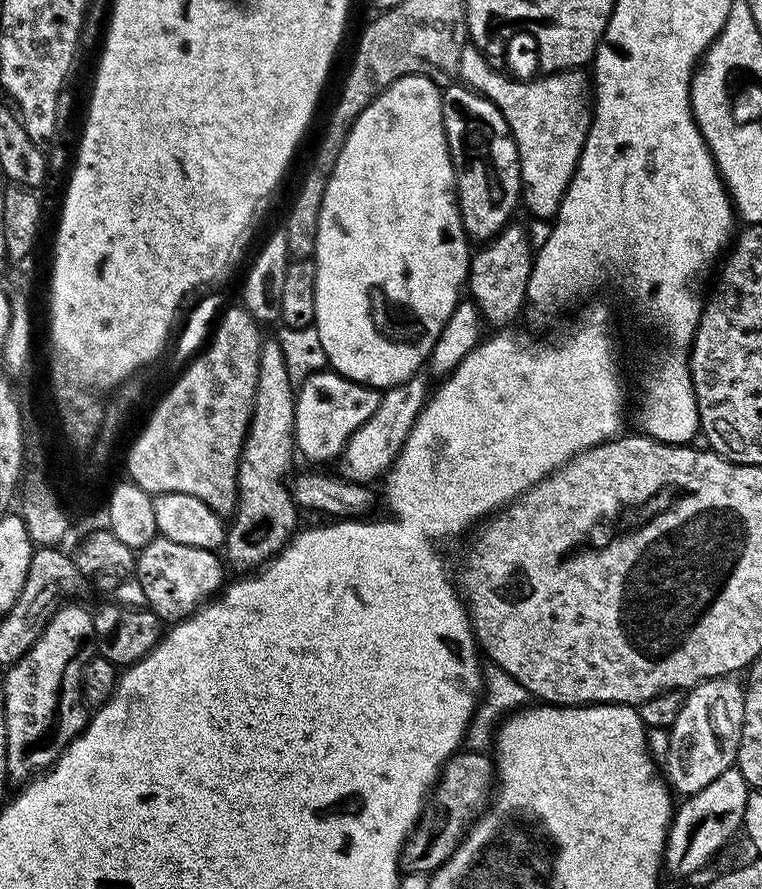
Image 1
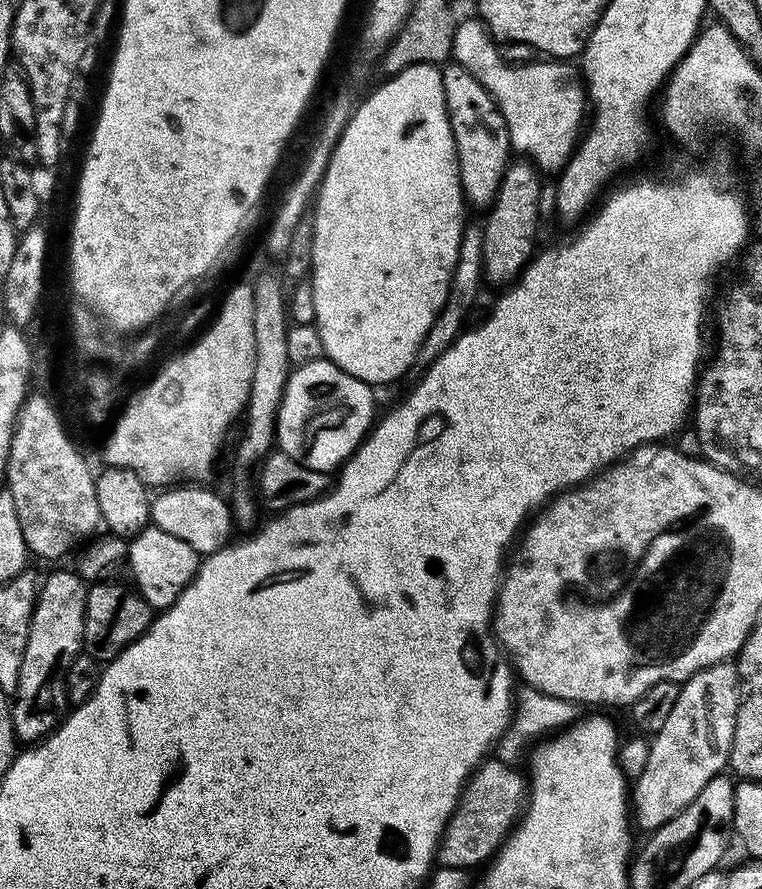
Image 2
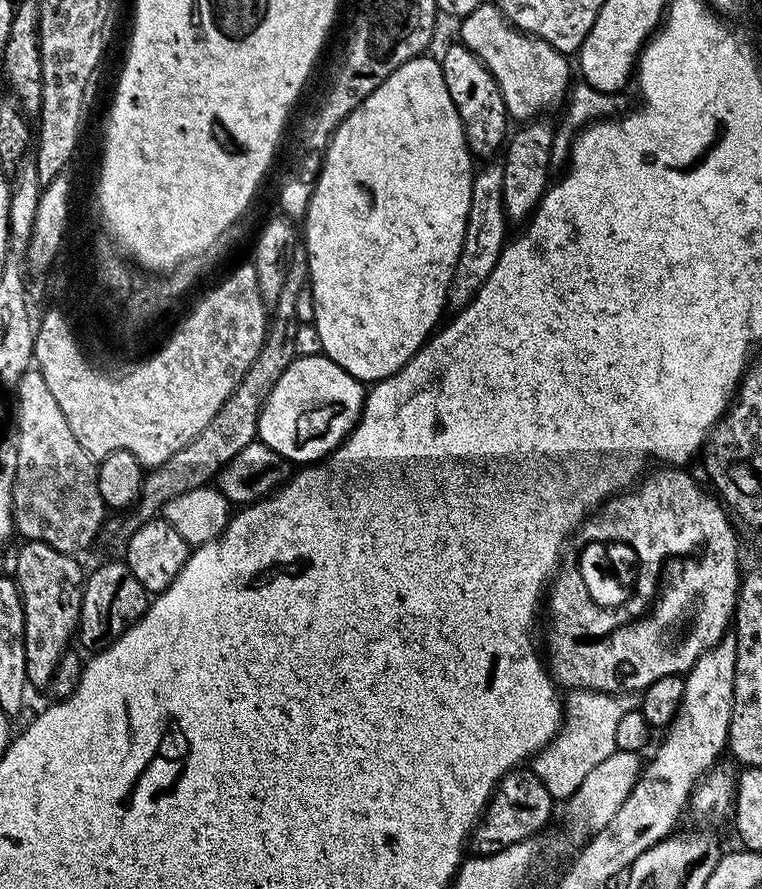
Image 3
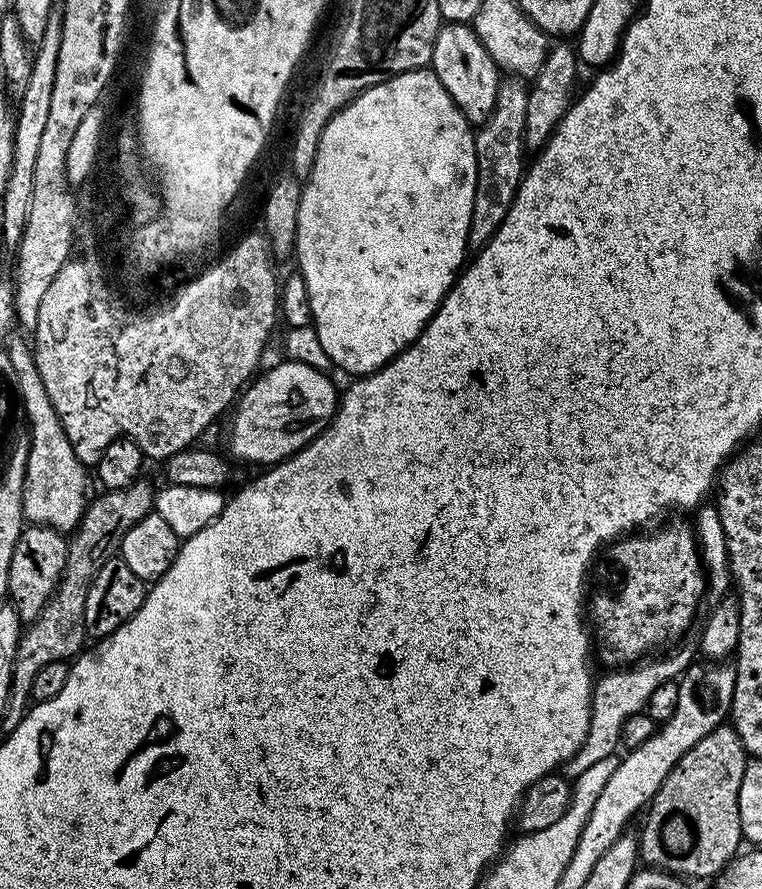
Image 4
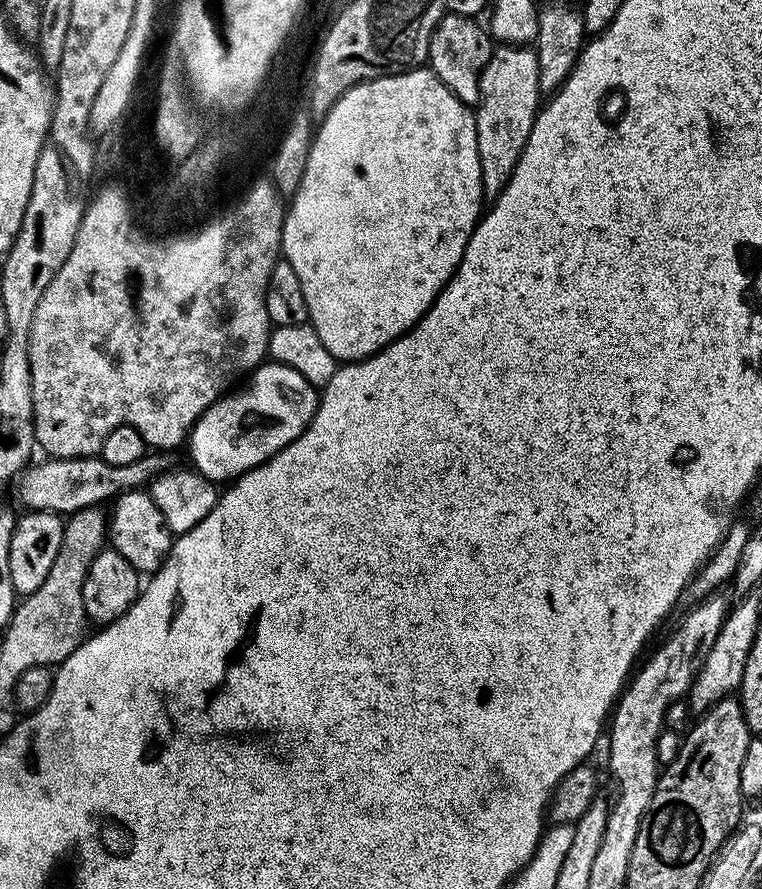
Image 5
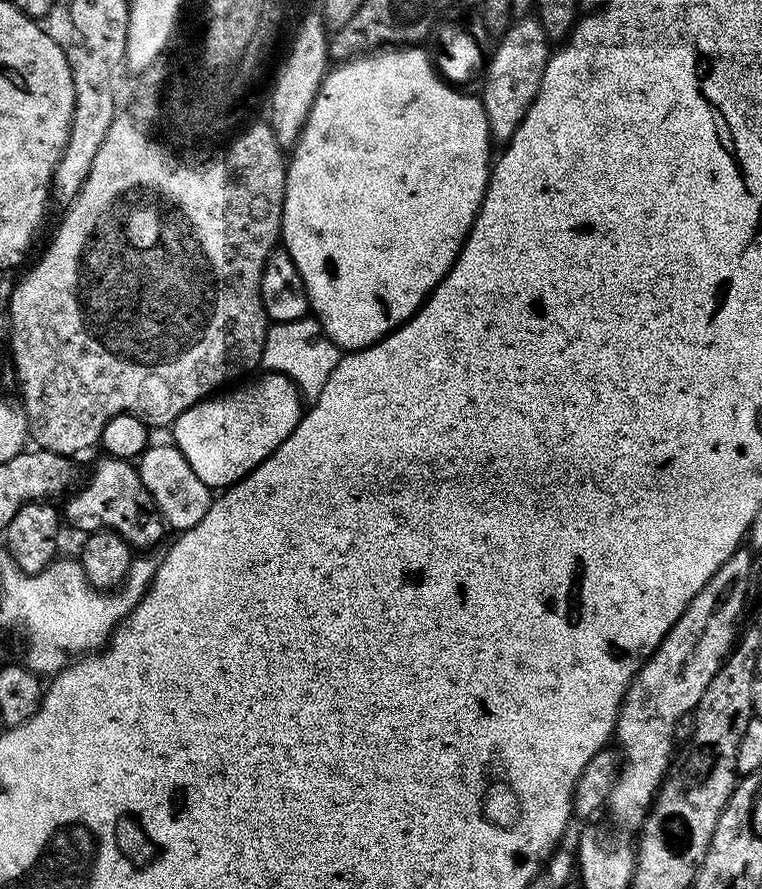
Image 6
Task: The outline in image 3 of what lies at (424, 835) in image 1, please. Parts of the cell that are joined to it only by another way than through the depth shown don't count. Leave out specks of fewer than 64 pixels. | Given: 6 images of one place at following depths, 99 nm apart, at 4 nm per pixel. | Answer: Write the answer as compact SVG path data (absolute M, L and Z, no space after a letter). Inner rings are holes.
M527 767L513 768L497 784L484 809L484 815L473 828L470 837L471 851L478 856L489 856L498 854L498 850L506 850L506 846L533 839L547 826L548 819L552 816L552 806L554 799L542 784L541 778L536 777Z

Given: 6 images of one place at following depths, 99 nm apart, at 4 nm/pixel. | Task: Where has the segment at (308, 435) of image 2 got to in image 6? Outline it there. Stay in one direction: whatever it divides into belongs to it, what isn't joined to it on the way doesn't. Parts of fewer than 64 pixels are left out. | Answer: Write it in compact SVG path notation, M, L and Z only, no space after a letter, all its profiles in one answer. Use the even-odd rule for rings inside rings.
M265 371L263 375L233 392L225 391L199 400L171 425L171 439L176 448L207 488L223 490L237 484L290 438L306 411L293 380L277 372Z

